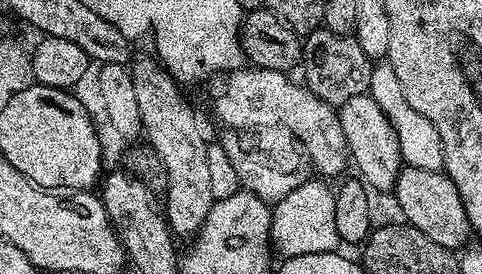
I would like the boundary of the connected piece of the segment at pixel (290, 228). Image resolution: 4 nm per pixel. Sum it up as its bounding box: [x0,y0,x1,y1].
[271,180,340,258]

